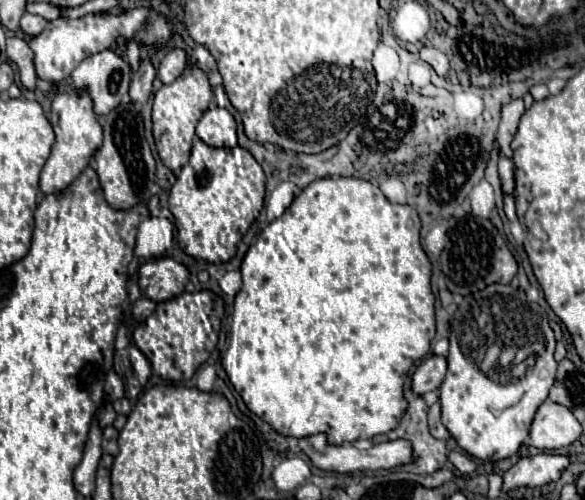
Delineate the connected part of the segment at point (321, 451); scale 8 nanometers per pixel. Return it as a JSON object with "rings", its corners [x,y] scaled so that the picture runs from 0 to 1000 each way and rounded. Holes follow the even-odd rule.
{"rings":[[[535,868],[535,872],[521,872],[521,876],[511,880],[511,896],[528,912],[528,920],[542,936],[566,940],[566,944],[607,944],[607,940],[675,936],[682,928],[696,928],[696,924],[706,920],[706,912],[703,912],[703,884],[696,884],[696,880],[675,880],[675,884],[641,888],[641,892],[638,892],[634,880],[609,880],[603,888],[590,884],[590,888],[573,892],[573,888],[566,888],[559,880],[559,868]],[[607,894],[617,900],[610,900]]]}

